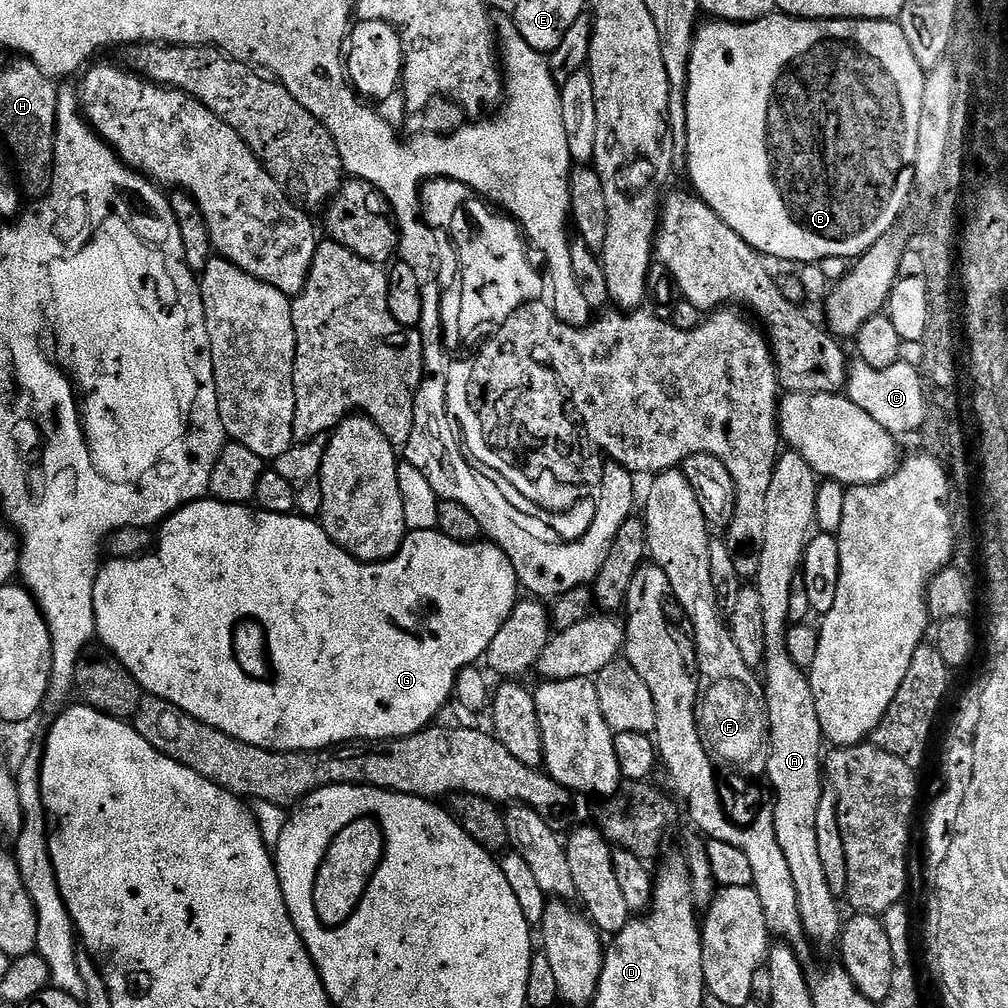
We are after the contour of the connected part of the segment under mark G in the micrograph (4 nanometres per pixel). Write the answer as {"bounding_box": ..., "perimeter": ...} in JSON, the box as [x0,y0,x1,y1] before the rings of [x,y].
{"bounding_box":[96,498,518,752],"perimeter":[[[213,498],[196,500],[159,525],[155,545],[147,554],[130,560],[109,559],[96,573],[96,636],[104,643],[101,645],[126,666],[147,695],[178,706],[178,710],[198,718],[198,722],[206,722],[206,726],[214,726],[214,730],[222,730],[222,734],[230,734],[230,738],[238,738],[238,742],[271,752],[309,752],[349,742],[397,740],[399,736],[409,736],[429,727],[448,700],[450,704],[458,674],[485,659],[494,634],[498,634],[502,622],[510,618],[518,602],[516,571],[498,545],[491,542],[463,544],[440,531],[409,532],[395,556],[378,564],[365,564],[339,548],[315,519],[305,515],[270,514],[252,506],[227,504]]]}

